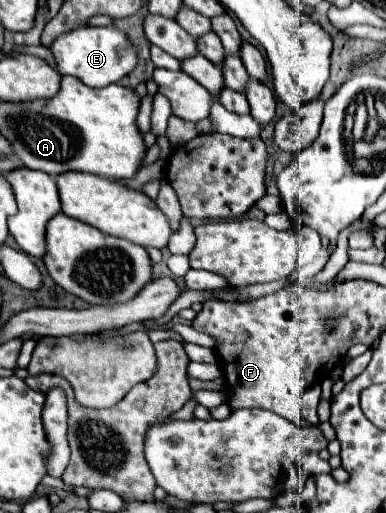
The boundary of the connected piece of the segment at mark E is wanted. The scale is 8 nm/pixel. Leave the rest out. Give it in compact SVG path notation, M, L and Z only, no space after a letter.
M79 27L59 35L49 45L49 49L55 59L55 69L61 77L65 75L77 77L89 87L105 87L117 83L127 73L131 73L133 67L137 65L135 47L127 39L127 35L115 27Z

